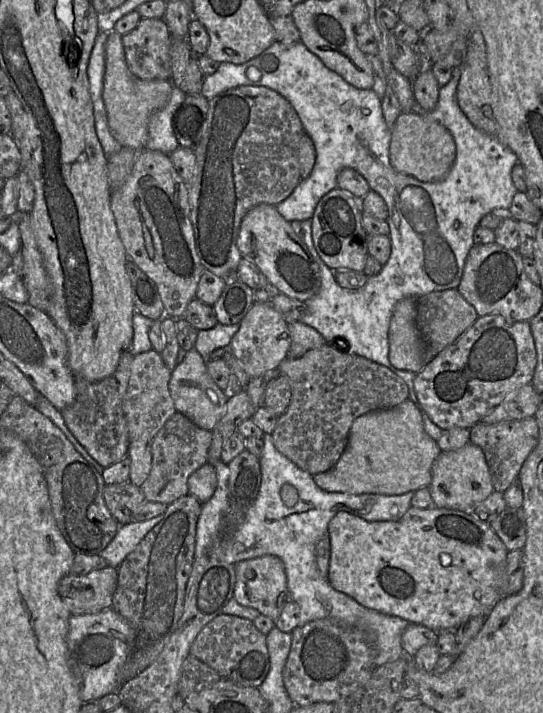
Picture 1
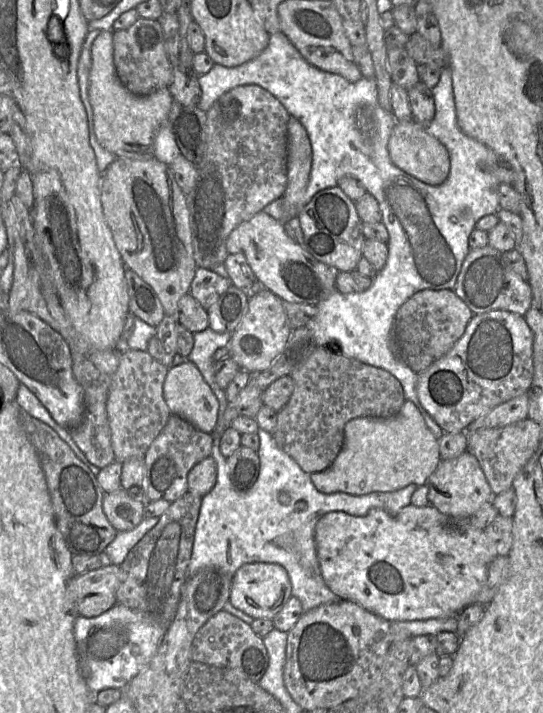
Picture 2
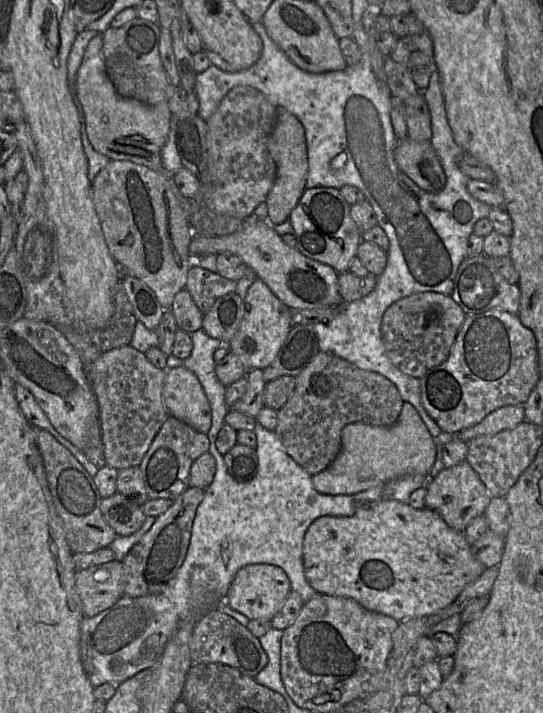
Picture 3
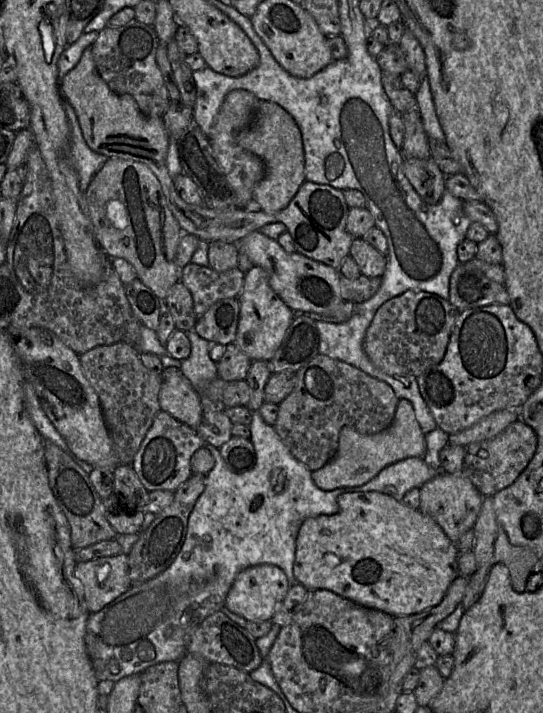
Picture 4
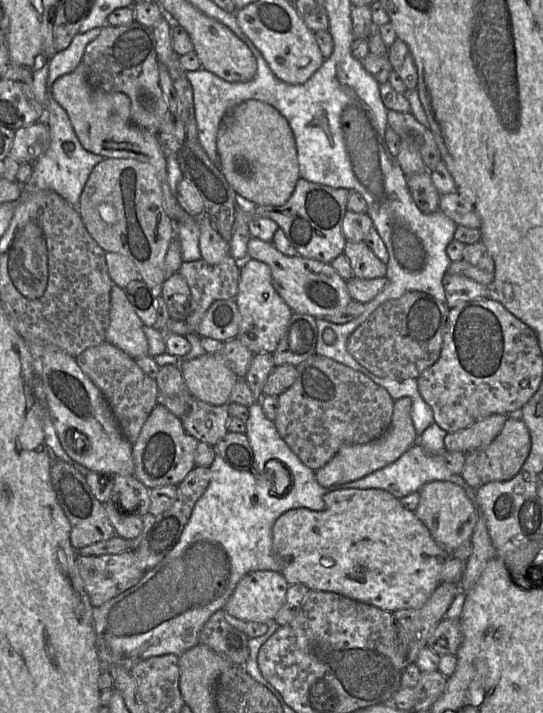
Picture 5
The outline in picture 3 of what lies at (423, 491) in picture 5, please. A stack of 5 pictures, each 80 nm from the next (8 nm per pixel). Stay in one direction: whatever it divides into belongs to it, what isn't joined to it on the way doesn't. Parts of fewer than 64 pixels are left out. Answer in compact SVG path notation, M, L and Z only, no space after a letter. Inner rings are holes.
M465 460L452 467L441 467L428 480L426 485L425 507L438 512L453 529L463 531L477 516L483 515L491 496L485 485Z

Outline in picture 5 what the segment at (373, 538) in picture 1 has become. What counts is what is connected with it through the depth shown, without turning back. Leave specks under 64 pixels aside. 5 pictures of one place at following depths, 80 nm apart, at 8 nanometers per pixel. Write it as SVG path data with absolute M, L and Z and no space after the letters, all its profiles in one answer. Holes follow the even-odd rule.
M381 488L336 489L324 494L323 500L325 502L325 508L323 510L316 511L306 507L292 508L282 513L273 525L273 550L281 564L281 573L288 583L301 583L310 588L310 590L336 592L346 597L377 606L382 610L389 612L395 612L397 610L407 608L419 608L423 606L441 583L442 565L448 558L451 557L452 552L446 551L434 540L428 528L416 516L415 511L410 511L404 508L399 498Z

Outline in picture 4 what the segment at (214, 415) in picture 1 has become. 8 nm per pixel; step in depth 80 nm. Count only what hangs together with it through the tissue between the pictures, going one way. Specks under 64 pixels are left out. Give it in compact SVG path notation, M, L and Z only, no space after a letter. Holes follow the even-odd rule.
M181 371L163 380L159 404L161 410L194 429L202 420L201 398Z

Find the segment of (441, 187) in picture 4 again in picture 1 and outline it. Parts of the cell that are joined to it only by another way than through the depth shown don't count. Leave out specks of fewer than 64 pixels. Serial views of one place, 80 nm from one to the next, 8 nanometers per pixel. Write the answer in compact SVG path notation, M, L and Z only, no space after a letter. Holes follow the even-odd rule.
M403 111L391 131L389 158L391 166L400 173L422 182L443 179L455 159L455 142L451 133L440 123L427 119L414 111Z

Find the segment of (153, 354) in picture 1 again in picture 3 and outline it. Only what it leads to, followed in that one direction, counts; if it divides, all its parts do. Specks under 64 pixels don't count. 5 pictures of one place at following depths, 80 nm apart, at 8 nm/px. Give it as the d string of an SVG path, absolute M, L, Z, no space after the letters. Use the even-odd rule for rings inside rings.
M124 345L85 365L85 374L98 402L106 465L117 470L139 466L169 416L162 400L166 370L153 366L145 353Z

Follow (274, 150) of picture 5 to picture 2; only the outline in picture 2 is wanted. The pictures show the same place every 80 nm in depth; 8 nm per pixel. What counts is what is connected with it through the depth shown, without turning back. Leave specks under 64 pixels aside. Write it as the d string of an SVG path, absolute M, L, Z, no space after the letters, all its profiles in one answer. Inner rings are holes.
M290 117L287 125L287 185L282 196L295 205L308 184L312 166L311 143L304 126Z

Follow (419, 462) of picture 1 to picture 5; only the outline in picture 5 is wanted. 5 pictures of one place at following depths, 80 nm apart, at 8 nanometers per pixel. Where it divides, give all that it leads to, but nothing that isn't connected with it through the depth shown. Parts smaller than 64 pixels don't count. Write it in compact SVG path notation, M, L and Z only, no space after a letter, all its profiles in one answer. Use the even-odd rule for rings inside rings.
M403 397L395 401L389 428L379 438L365 444L344 444L323 467L315 470L317 481L325 487L362 478L397 460L407 449L418 442L411 418L412 400Z

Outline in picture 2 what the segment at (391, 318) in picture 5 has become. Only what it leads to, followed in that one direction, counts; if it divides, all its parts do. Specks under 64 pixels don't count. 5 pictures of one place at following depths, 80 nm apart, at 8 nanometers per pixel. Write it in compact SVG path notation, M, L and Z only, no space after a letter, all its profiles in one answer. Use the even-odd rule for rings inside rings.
M422 290L398 309L393 328L395 351L407 366L419 374L443 357L463 335L474 313L454 290Z

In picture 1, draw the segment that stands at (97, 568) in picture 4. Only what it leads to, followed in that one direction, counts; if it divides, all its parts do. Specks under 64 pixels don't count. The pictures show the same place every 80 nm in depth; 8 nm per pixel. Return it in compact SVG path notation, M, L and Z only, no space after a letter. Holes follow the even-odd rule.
M111 566L81 576L67 574L59 583L59 594L72 615L96 614L112 607L117 580L118 569Z

